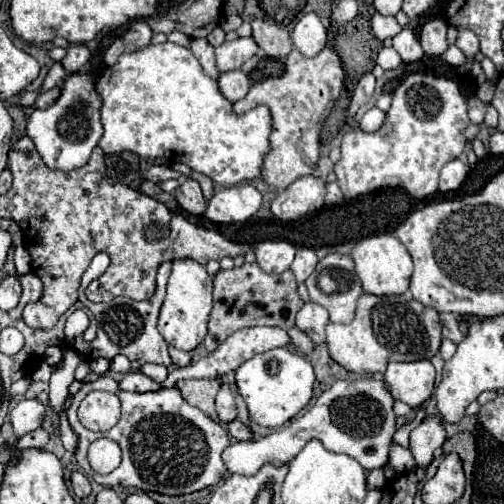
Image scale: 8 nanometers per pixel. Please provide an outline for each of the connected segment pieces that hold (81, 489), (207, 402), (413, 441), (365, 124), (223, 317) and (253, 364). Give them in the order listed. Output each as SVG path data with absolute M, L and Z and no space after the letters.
M73 472L71 484L73 484L73 492L75 492L79 498L87 498L87 496L91 494L91 484L89 484L89 480L87 480L81 472Z
M179 380L175 388L181 392L181 396L191 404L203 410L209 418L217 420L217 410L215 410L215 394L219 390L217 380Z
M431 416L423 420L417 428L411 430L409 436L409 450L415 458L417 468L427 468L433 462L433 452L443 446L445 442L445 430L439 418Z
M369 108L365 114L363 114L363 118L361 118L361 122L359 122L359 128L363 130L363 132L377 132L381 126L383 126L383 122L385 122L385 112L383 110L379 110L379 108Z
M243 264L241 268L219 270L213 284L213 312L209 320L209 332L203 340L207 352L213 352L227 336L247 326L279 326L289 330L295 326L295 314L303 306L291 270L269 276L257 264Z
M273 348L263 354L255 354L235 370L237 392L247 404L251 422L265 428L281 428L295 414L299 414L313 394L313 366L301 354L289 348Z

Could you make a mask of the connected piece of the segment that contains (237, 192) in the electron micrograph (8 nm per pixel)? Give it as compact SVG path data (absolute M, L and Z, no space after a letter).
M245 182L217 192L209 204L205 216L215 224L233 224L249 220L261 208L259 190Z

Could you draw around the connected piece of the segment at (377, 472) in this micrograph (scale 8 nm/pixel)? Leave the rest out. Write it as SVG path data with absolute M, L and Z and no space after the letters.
M375 468L375 470L367 470L367 488L369 490L383 490L385 486L385 474L383 468Z

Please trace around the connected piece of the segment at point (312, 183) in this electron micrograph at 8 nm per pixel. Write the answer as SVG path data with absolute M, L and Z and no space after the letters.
M301 176L271 200L271 212L283 222L299 220L325 204L325 182L317 176Z

